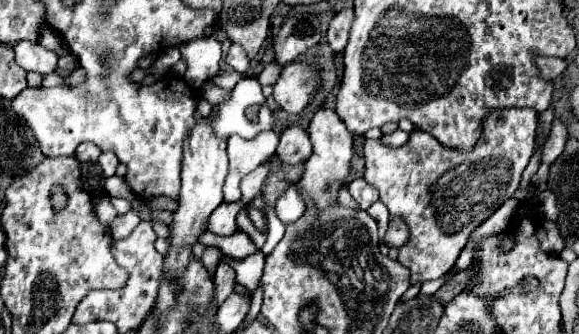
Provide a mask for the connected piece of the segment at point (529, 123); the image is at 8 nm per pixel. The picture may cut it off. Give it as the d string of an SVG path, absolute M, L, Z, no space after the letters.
M504 109L490 111L486 117L486 127L482 135L482 143L474 147L474 151L460 151L442 147L430 133L416 129L408 143L398 149L384 147L378 139L368 139L364 145L366 171L364 179L372 183L380 191L380 201L388 207L390 215L404 217L410 227L410 239L404 247L398 249L398 261L412 271L412 283L424 283L430 279L438 279L452 269L460 251L464 249L470 233L484 223L506 199L514 195L520 185L522 171L526 169L534 147L536 147L536 123L538 113L532 109Z

